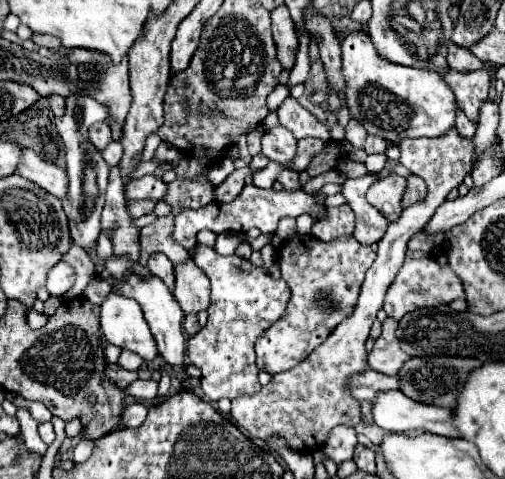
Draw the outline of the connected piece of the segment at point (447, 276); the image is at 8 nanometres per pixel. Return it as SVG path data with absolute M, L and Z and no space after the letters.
M407 251L401 271L397 273L395 281L387 291L383 309L387 317L393 317L395 321L399 321L407 311L413 311L417 307L437 307L439 303L451 303L453 299L463 299L463 297L465 297L465 289L457 279L457 275L449 269L449 265L439 267L431 253Z

